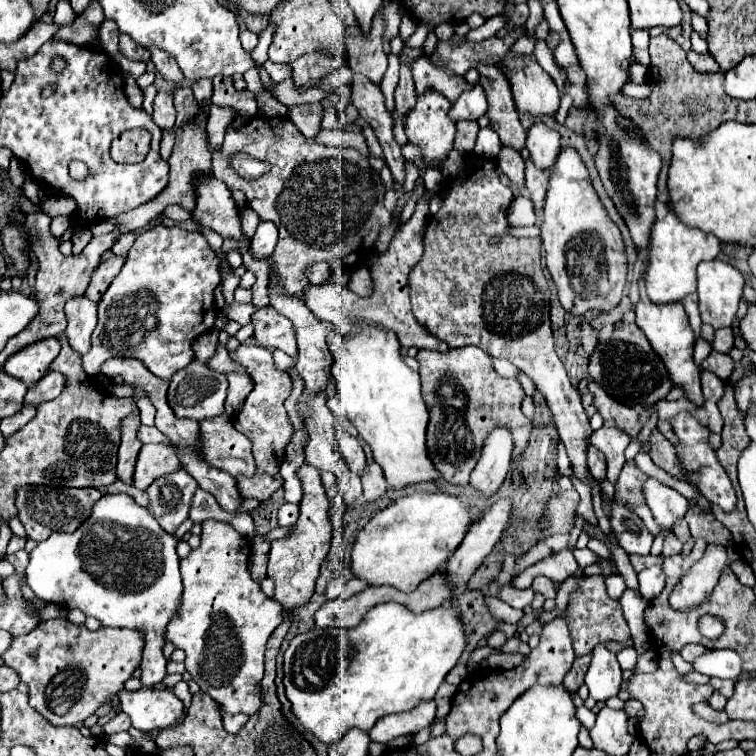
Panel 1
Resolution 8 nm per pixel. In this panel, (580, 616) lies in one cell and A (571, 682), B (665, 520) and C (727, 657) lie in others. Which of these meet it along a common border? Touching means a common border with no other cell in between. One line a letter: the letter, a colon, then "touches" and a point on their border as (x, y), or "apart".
A: touches (583, 655)
B: apart
C: apart

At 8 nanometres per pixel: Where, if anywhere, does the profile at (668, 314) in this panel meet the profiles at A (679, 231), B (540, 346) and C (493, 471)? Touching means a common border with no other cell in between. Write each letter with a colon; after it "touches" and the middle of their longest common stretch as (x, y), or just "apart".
A: touches (646, 292)
B: apart
C: apart

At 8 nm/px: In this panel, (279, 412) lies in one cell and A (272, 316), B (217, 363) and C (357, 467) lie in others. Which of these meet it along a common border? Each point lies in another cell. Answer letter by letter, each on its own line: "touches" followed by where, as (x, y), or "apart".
A: touches (264, 347)
B: touches (239, 362)
C: apart

